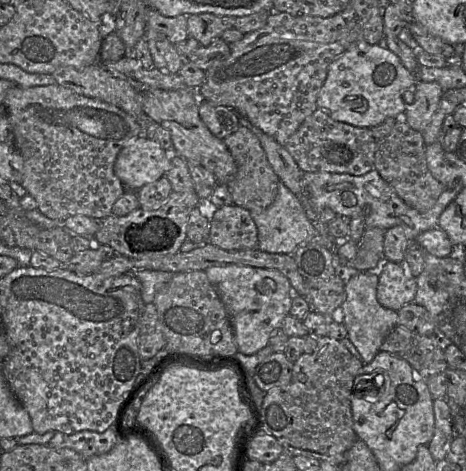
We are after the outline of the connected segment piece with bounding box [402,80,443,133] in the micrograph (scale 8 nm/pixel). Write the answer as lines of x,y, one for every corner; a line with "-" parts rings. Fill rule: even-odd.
418,80
415,85
414,95
413,103
406,104
402,120
412,129
422,133
430,124
432,116
438,108
443,90
436,82

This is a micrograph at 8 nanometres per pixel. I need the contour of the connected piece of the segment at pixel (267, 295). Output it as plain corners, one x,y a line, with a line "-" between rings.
237,264
212,266
205,272
227,309
238,351
252,355
266,347
271,333
290,314
294,292
288,278
276,269

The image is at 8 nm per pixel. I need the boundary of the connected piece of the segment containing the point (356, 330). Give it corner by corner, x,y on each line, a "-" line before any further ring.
357,272
345,280
345,300
337,317
347,329
347,338
354,344
365,364
371,362
389,334
398,325
398,313
383,307
377,299
377,273

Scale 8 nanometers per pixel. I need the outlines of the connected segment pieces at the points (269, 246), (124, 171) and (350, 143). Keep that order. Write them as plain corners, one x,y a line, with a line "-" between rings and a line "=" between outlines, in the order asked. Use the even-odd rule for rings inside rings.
281,181
275,201
267,208
253,209
250,212
258,229
257,248
261,251
293,255
302,244
305,244
314,235
315,227
308,219
299,199
=
141,134
119,152
114,172
126,189
137,191
165,176
170,168
170,153
=
317,108
287,139
284,147
303,172
332,172
361,176
374,169
377,140
370,128
336,121
325,110

